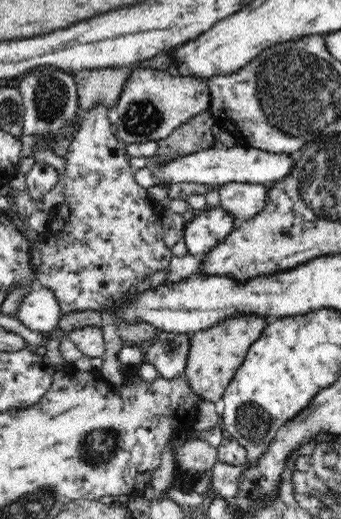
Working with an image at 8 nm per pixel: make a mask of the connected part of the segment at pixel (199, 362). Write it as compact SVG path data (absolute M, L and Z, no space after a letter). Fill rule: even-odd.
M233 316L203 332L192 334L189 338L189 350L183 374L192 393L207 402L215 403L221 400L227 385L233 380L235 371L245 360L251 342L255 342L255 338L261 336L267 322L269 322L267 318Z

